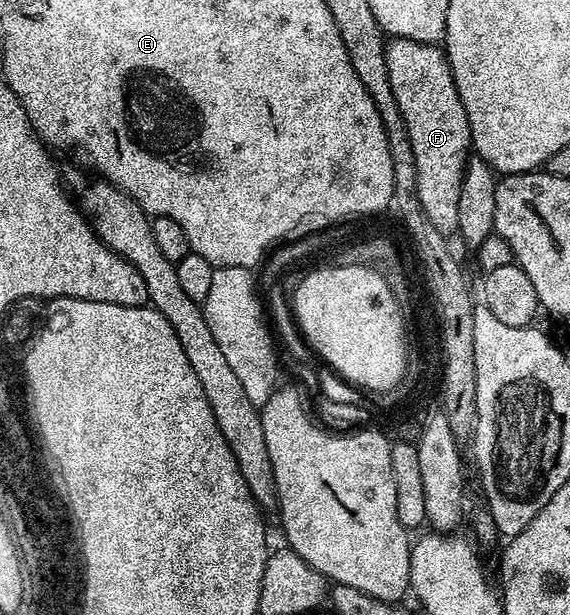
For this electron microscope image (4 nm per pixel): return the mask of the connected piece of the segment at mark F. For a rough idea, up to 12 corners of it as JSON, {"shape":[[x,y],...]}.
{"shape":[[391,37],[420,204],[457,235],[472,143],[445,49]]}

